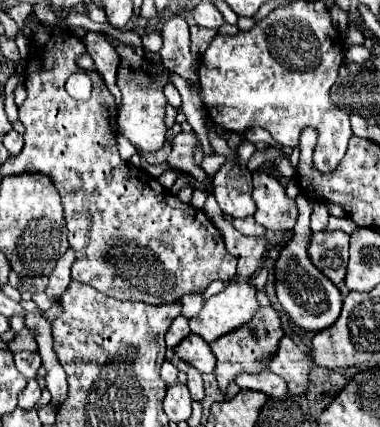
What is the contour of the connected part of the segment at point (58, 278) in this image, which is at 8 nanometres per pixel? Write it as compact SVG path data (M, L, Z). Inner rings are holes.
M68 248L64 252L64 256L60 256L60 260L56 262L56 268L52 270L52 274L48 276L50 282L48 282L48 288L46 288L46 296L52 298L52 300L60 300L62 292L68 288L70 284L70 268L72 268L72 262L74 262L74 250Z

